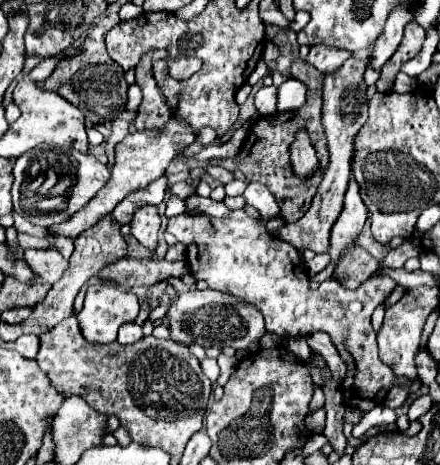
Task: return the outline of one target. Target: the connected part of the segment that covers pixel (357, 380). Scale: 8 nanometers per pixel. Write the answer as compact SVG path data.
M244 209L238 211L230 211L228 217L224 219L216 219L216 217L188 217L188 215L178 215L172 217L168 221L168 233L172 233L180 243L184 243L186 249L186 259L188 265L192 269L192 275L196 279L202 279L208 283L210 289L214 291L222 291L228 295L234 295L240 301L252 303L254 307L258 307L264 315L264 323L266 323L266 331L276 333L278 337L300 337L300 335L308 335L312 331L326 331L340 355L340 359L346 363L348 367L348 375L352 375L352 391L354 395L362 397L362 399L372 399L372 403L364 403L362 405L362 413L366 413L364 409L372 409L374 405L382 405L382 401L386 399L386 393L392 387L402 387L408 391L408 395L416 393L422 387L422 381L416 379L400 379L398 375L394 375L392 369L388 369L388 365L384 365L378 357L378 349L376 349L376 333L372 329L370 317L372 311L376 309L378 303L382 303L396 287L396 281L390 277L376 277L376 279L368 279L364 281L364 285L360 285L356 290L340 287L340 283L334 279L327 279L322 282L319 288L312 290L308 287L308 277L306 277L306 267L304 261L298 253L298 249L292 249L292 245L284 245L284 241L276 241L276 237L268 235L268 229L264 225L264 221L256 221L254 217L248 217L244 213Z

